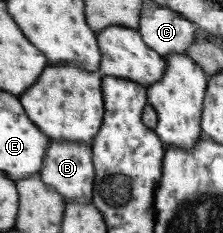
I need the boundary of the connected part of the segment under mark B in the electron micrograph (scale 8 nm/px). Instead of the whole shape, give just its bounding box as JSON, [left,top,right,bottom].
[38,140,95,201]

